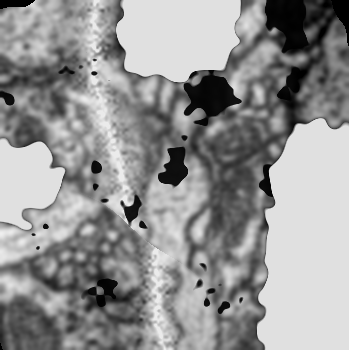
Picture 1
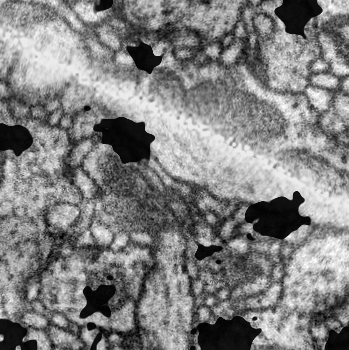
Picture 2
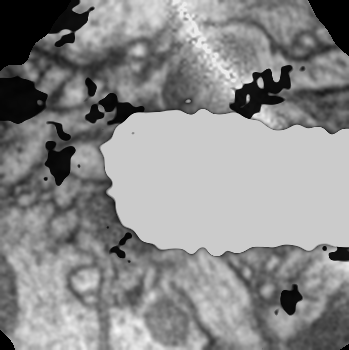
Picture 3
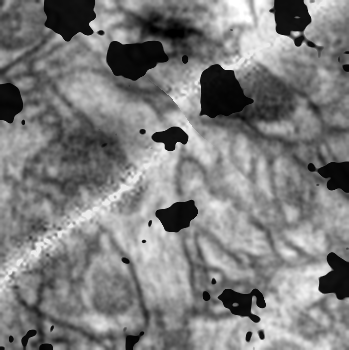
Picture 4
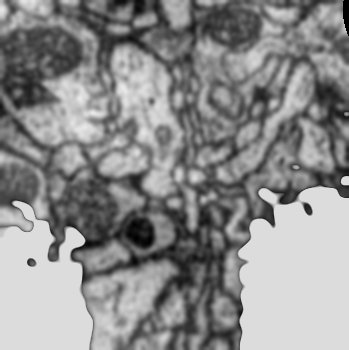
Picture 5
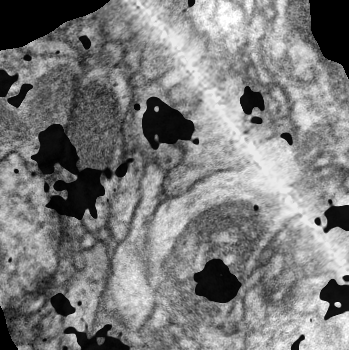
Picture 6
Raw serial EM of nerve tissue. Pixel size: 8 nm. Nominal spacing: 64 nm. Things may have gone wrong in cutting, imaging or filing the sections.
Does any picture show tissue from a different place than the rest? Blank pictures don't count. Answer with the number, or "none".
5

